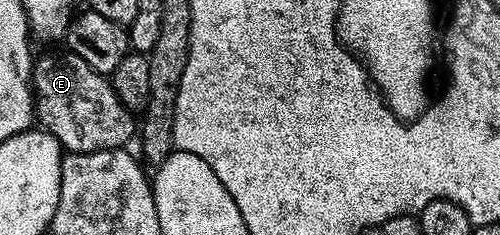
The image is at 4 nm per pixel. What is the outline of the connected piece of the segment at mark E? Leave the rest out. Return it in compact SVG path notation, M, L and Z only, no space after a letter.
M64 52L64 54L47 54L44 58L36 57L33 62L33 69L29 77L30 85L33 87L33 114L37 119L38 125L47 133L53 135L58 140L64 151L72 154L92 154L94 150L118 150L128 145L127 141L131 137L133 139L137 134L137 122L134 122L132 111L126 110L121 104L121 100L117 96L117 92L111 87L110 81L104 75L97 73L93 68L89 68L89 64L85 64L85 60L81 60L81 56Z

